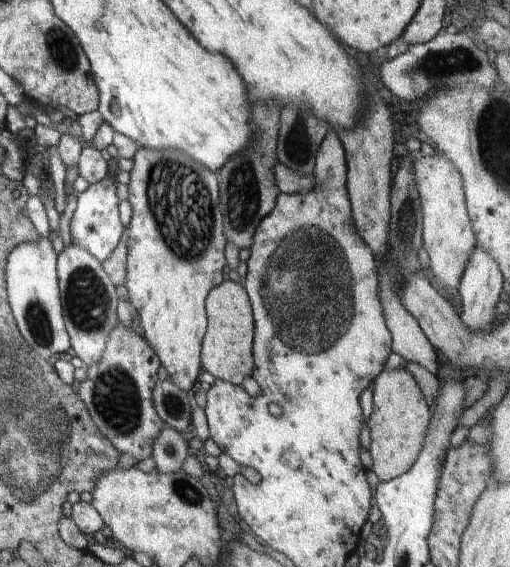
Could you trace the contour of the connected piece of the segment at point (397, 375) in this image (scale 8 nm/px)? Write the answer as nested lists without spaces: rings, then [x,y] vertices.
[[[403,368],[384,369],[373,382],[373,411],[369,420],[373,464],[372,471],[380,482],[390,482],[406,474],[418,460],[426,436],[430,409],[414,376]]]

